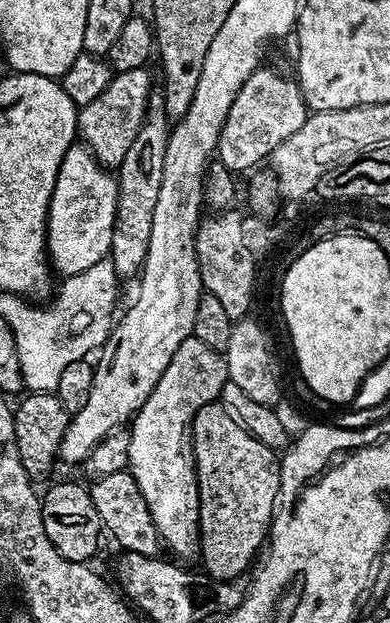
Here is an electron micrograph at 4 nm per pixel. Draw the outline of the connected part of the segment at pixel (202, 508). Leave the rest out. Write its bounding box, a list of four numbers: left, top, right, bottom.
[191,403,280,581]

